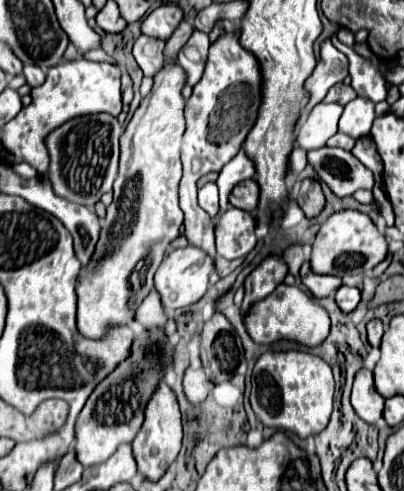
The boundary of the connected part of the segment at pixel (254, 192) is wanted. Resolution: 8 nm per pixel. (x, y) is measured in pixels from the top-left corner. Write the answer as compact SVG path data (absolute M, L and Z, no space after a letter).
M245 180L241 184L237 184L231 192L229 202L235 208L241 208L245 212L253 212L259 206L259 186L255 180Z

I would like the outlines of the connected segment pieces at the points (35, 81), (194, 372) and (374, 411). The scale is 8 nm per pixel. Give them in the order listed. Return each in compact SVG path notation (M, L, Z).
M27 64L27 66L23 68L23 74L25 74L27 84L29 84L31 88L43 84L43 80L45 80L45 72L43 72L39 66L35 66L35 64Z
M199 362L191 364L187 370L185 370L185 376L183 376L183 394L185 398L189 400L191 406L199 406L201 402L205 402L207 394L211 392L211 386L207 384L207 376L201 368Z
M363 368L355 376L351 404L353 404L359 418L363 418L369 424L379 424L383 408L385 408L385 398L373 386L373 372L371 370Z

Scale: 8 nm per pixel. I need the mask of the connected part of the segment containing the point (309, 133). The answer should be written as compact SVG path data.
M321 102L319 106L315 106L297 134L297 146L307 152L325 146L325 142L333 134L337 134L341 112L343 112L343 106L339 104Z

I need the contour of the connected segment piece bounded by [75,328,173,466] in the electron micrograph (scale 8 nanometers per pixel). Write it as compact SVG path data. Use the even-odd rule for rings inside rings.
M163 328L139 332L133 340L129 358L125 358L125 362L119 362L119 366L115 366L115 370L95 386L75 426L75 452L77 460L83 466L101 464L109 456L113 456L113 452L121 444L133 442L145 420L145 406L149 404L149 396L153 396L153 390L157 390L159 382L163 380L165 368L173 362L167 340L169 338Z

